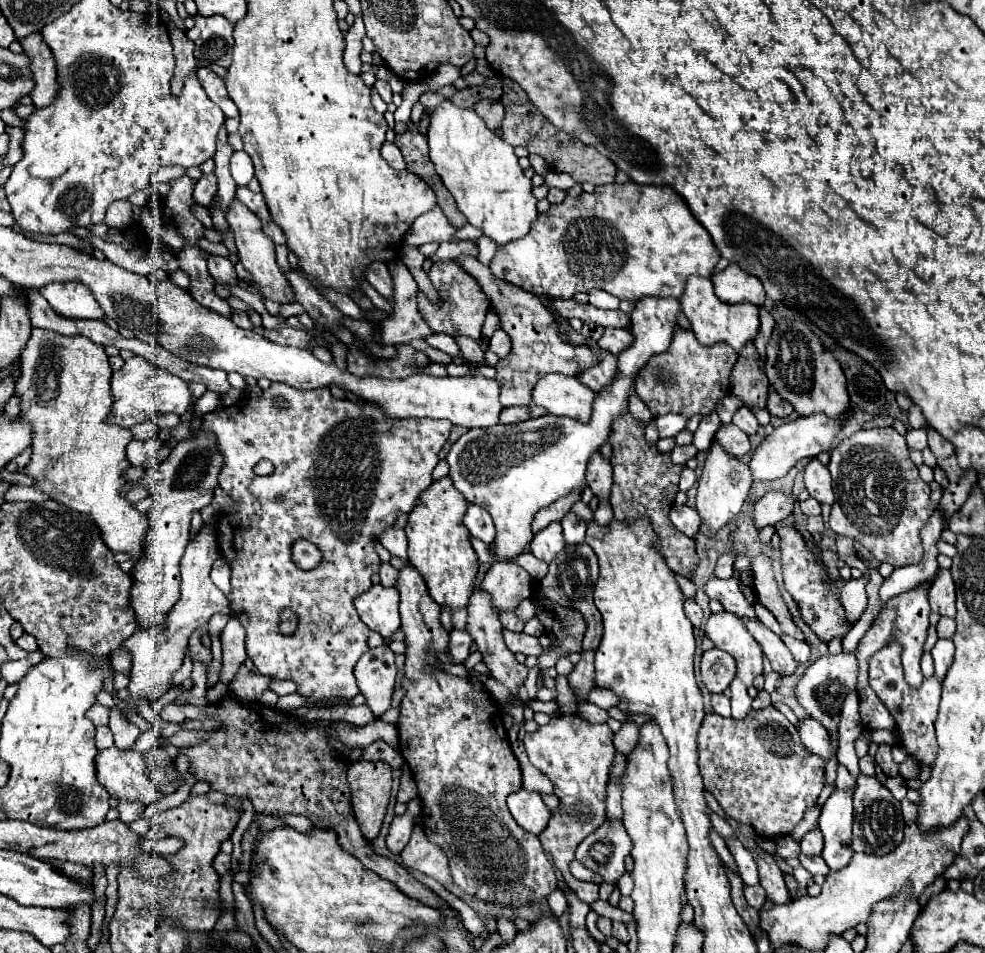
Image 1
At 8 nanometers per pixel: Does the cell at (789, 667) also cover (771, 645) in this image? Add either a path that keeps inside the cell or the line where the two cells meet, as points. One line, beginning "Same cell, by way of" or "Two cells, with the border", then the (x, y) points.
Same cell, by way of (783, 654)

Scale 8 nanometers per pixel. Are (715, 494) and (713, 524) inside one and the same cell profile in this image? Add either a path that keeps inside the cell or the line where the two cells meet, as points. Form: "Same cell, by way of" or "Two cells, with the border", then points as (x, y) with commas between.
Same cell, by way of (717, 509)

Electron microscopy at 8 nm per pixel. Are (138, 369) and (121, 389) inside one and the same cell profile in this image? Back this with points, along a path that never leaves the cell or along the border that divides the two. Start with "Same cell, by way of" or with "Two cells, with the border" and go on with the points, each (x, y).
Same cell, by way of (128, 377)

